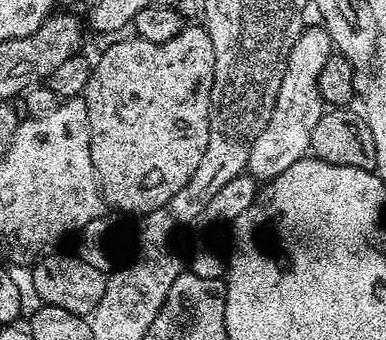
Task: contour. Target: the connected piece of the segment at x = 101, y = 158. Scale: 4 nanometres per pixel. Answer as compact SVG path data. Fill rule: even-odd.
M196 25L196 27L185 26L184 31L178 33L178 37L170 37L170 41L162 41L161 43L129 37L129 39L122 40L121 43L110 44L101 53L100 60L95 60L90 73L90 81L86 85L82 97L86 101L88 124L90 125L90 159L94 161L96 180L100 182L100 193L109 208L117 207L117 209L112 209L117 212L129 211L132 215L143 217L154 209L162 209L166 205L166 201L170 201L170 197L174 197L174 193L178 193L178 189L182 189L182 185L186 185L186 181L190 181L190 177L194 177L194 169L198 169L198 165L202 165L202 156L206 154L206 141L210 141L215 82L214 45L210 41L207 31L200 25Z

